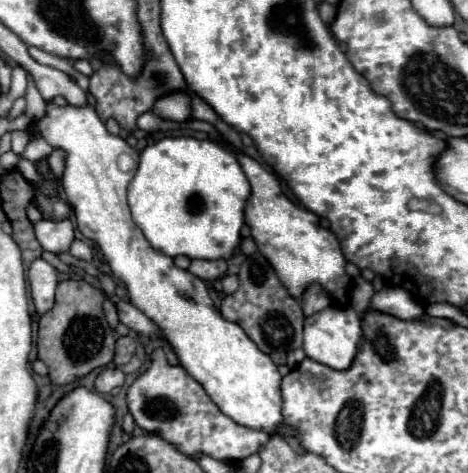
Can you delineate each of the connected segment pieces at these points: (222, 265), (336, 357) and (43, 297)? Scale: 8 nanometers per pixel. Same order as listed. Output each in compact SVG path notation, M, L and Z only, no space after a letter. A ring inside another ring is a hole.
M193 260L189 270L191 274L203 280L219 280L227 272L227 262L225 260Z
M325 308L309 318L305 318L305 342L303 350L307 358L317 360L333 370L347 370L359 354L359 342L363 340L361 316L353 308Z
M37 258L29 268L29 288L31 298L35 304L37 314L47 314L51 306L55 304L55 286L57 286L57 270L45 262L43 258Z

